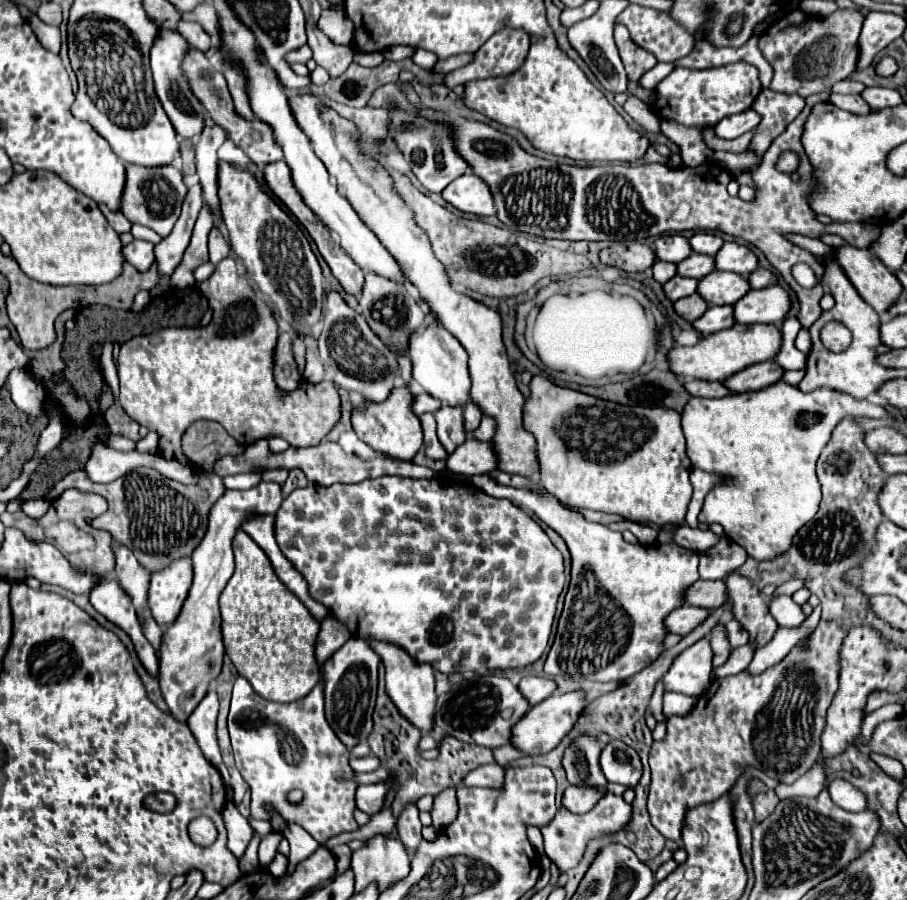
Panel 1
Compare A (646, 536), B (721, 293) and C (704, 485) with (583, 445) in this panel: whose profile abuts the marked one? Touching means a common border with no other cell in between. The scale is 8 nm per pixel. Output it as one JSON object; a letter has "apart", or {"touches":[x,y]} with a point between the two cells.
{"A":{"touches":[633,521]},"B":"apart","C":{"touches":[691,495]}}

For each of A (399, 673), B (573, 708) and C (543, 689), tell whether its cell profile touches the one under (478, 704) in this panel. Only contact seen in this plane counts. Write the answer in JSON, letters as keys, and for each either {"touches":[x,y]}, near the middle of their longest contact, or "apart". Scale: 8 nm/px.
{"A":{"touches":[436,709]},"B":{"touches":[517,723]},"C":{"touches":[523,694]}}

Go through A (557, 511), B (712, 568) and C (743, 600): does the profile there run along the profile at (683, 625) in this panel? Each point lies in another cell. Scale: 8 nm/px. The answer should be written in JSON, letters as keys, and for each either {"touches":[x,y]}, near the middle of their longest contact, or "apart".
{"A":{"touches":[669,615]},"B":"apart","C":"apart"}

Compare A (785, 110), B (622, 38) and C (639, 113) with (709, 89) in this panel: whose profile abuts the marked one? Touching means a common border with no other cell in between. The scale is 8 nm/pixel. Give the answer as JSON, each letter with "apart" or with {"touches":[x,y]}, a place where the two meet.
{"A":{"touches":[755,97]},"B":{"touches":[656,97]},"C":{"touches":[653,111]}}

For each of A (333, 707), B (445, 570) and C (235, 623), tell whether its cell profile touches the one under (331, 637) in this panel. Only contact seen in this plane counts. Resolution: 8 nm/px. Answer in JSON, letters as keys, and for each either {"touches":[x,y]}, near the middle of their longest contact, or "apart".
{"A":{"touches":[335,651]},"B":{"touches":[341,623]},"C":{"touches":[316,644]}}

